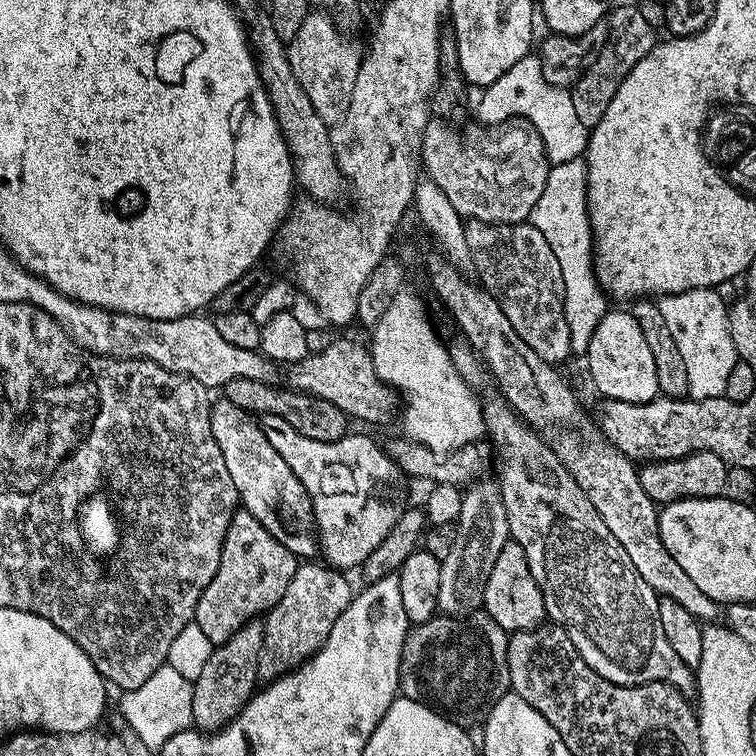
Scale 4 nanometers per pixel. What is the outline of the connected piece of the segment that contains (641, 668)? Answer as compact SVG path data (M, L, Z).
M512 408L504 412L504 424L492 424L486 434L489 439L496 439L500 447L502 470L498 483L506 506L508 530L511 539L524 548L530 574L534 574L534 582L538 582L544 595L547 619L566 630L578 654L602 678L615 684L648 684L651 680L662 680L673 684L679 692L695 693L693 669L674 652L674 646L670 646L662 630L658 614L660 596L635 569L626 550L591 505L590 498L584 496L582 487L557 462L551 447Z

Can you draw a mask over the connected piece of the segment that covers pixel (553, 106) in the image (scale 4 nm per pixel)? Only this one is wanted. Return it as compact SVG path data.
M537 55L524 56L488 88L471 89L473 115L487 125L507 123L524 116L523 119L529 119L540 134L551 163L577 160L587 151L590 130L578 119L571 91L567 87L551 85L545 73L545 65Z

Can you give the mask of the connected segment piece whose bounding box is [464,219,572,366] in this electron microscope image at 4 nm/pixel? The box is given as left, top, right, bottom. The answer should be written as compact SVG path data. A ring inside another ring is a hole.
M469 219L464 228L472 264L480 271L479 283L498 301L511 325L540 358L562 365L572 352L570 326L566 326L564 313L562 266L558 266L550 242L531 222L493 224Z

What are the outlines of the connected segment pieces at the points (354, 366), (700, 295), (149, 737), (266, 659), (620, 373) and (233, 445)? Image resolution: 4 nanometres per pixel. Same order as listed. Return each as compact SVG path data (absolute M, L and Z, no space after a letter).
M336 338L326 350L309 353L309 356L299 364L291 365L288 372L291 380L289 383L299 391L320 396L324 400L332 396L332 402L336 400L334 406L344 404L344 409L348 408L345 414L349 417L356 412L352 417L353 421L384 424L392 416L397 393L376 373L372 353L367 343L359 344L356 340Z
M695 288L659 297L658 303L670 332L674 334L674 342L678 342L678 352L686 362L688 396L694 400L705 400L724 395L726 382L738 357L734 350L734 338L730 338L729 305L719 291L716 288Z
M165 662L142 682L142 686L129 688L120 700L120 712L129 723L130 730L146 745L147 748L159 750L167 744L174 734L189 731L192 722L192 685L193 681L182 678L174 666Z
M304 562L297 567L290 586L286 586L286 594L282 594L279 602L263 617L264 637L262 654L258 654L257 681L277 680L305 664L324 645L326 638L330 638L330 630L334 630L334 622L338 622L342 610L350 606L354 587L344 577L347 575L327 563L312 563L316 562Z
M610 310L606 313L590 338L586 359L588 376L593 386L601 392L601 397L641 404L661 395L658 370L654 370L654 354L650 354L650 342L646 342L646 334L642 334L642 326L638 326L631 311Z
M217 400L217 404L215 401L211 405L212 433L222 450L222 458L226 458L230 478L234 478L243 511L254 514L254 518L298 558L315 557L312 555L318 552L316 516L312 513L312 500L304 489L303 480L286 466L286 458L270 446L270 438L266 438L263 427L251 412L244 412L231 400Z

